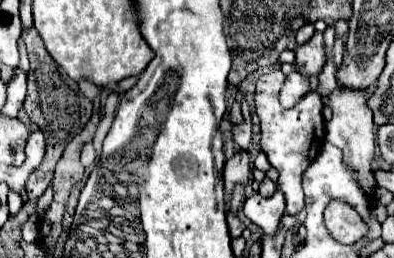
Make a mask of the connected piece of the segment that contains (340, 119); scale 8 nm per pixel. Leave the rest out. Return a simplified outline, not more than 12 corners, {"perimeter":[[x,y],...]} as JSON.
{"perimeter":[[336,89],[326,141],[366,191],[376,189],[366,91]]}

